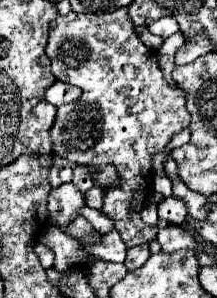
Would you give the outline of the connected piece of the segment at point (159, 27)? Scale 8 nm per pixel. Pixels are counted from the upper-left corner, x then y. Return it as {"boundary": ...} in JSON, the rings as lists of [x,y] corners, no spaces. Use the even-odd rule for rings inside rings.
{"boundary":[[[163,17],[163,19],[153,21],[147,29],[149,29],[153,35],[159,35],[161,39],[167,39],[167,37],[171,37],[173,33],[179,31],[179,25],[177,25],[177,21],[175,21],[173,17]]]}

